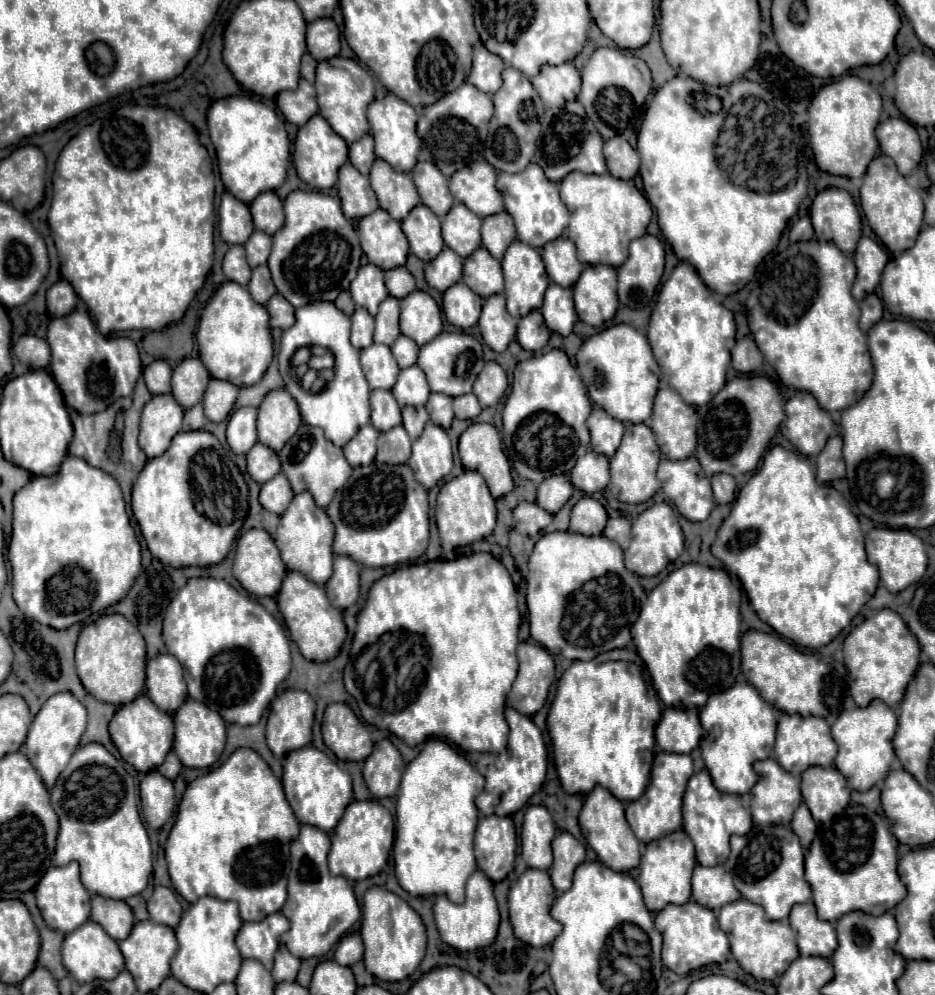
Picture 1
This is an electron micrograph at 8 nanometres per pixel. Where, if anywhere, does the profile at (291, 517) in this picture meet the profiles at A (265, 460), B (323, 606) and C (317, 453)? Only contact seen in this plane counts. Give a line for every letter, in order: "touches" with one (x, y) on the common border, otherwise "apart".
A: apart
B: touches (307, 577)
C: touches (312, 498)

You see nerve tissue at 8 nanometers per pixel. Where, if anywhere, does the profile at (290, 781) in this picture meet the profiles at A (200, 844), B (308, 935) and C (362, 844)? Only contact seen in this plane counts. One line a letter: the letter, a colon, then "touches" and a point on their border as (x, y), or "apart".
A: touches (289, 802)
B: touches (316, 827)
C: touches (341, 816)

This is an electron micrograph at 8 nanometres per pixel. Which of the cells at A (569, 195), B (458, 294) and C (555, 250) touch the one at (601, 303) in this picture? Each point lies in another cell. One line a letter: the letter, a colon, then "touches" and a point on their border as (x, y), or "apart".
A: touches (602, 263)
B: apart
C: touches (579, 277)

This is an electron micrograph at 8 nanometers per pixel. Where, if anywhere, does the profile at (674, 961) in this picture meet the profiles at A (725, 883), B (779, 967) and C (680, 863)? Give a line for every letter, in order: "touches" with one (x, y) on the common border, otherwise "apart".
A: touches (702, 906)
B: touches (720, 927)
C: touches (674, 904)

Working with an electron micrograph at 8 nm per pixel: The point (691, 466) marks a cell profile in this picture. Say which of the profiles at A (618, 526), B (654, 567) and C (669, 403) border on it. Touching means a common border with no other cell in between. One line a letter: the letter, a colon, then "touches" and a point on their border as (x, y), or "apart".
A: apart
B: touches (673, 506)
C: touches (676, 460)

